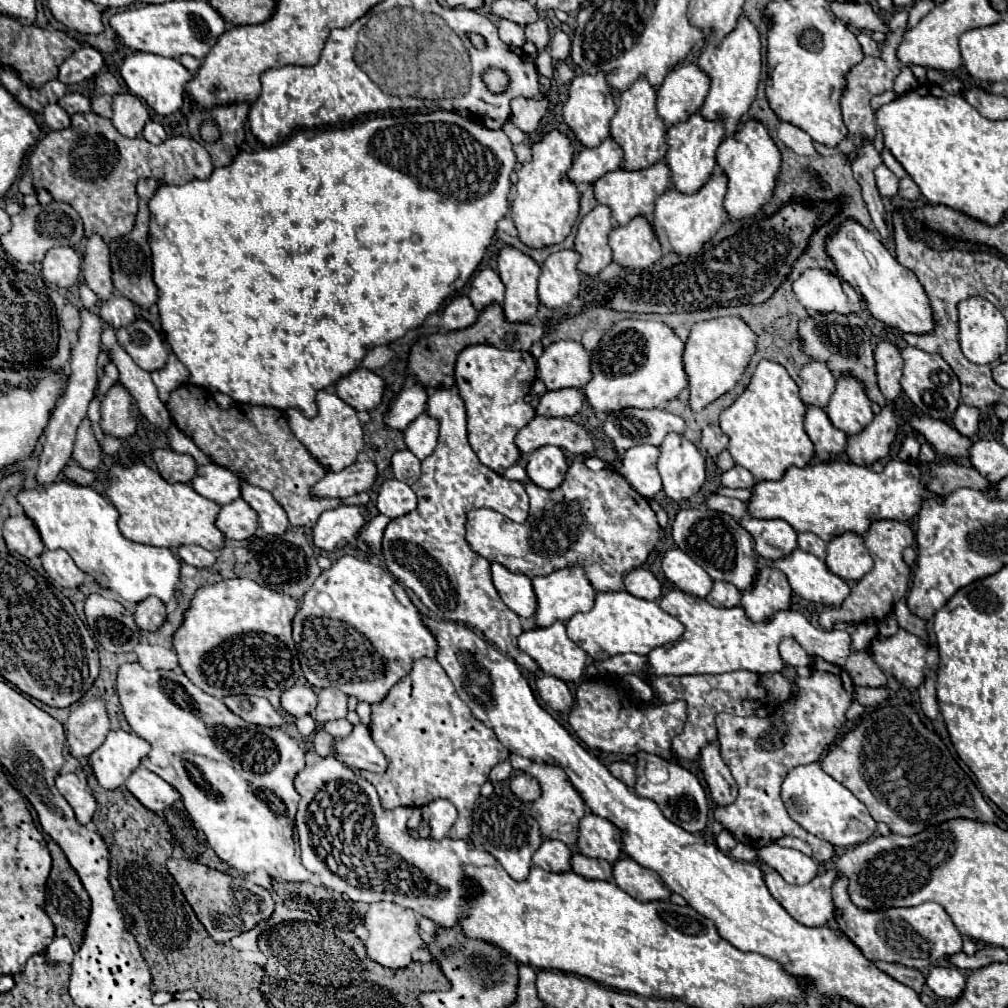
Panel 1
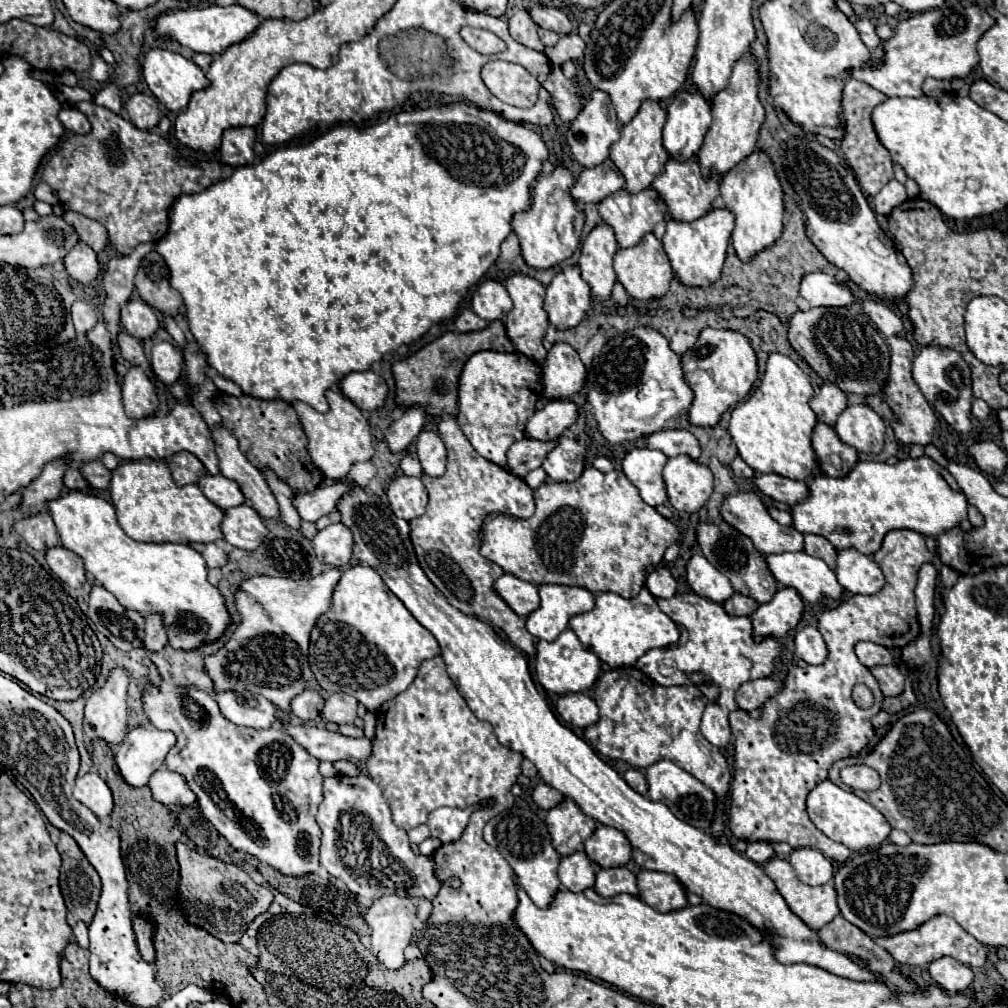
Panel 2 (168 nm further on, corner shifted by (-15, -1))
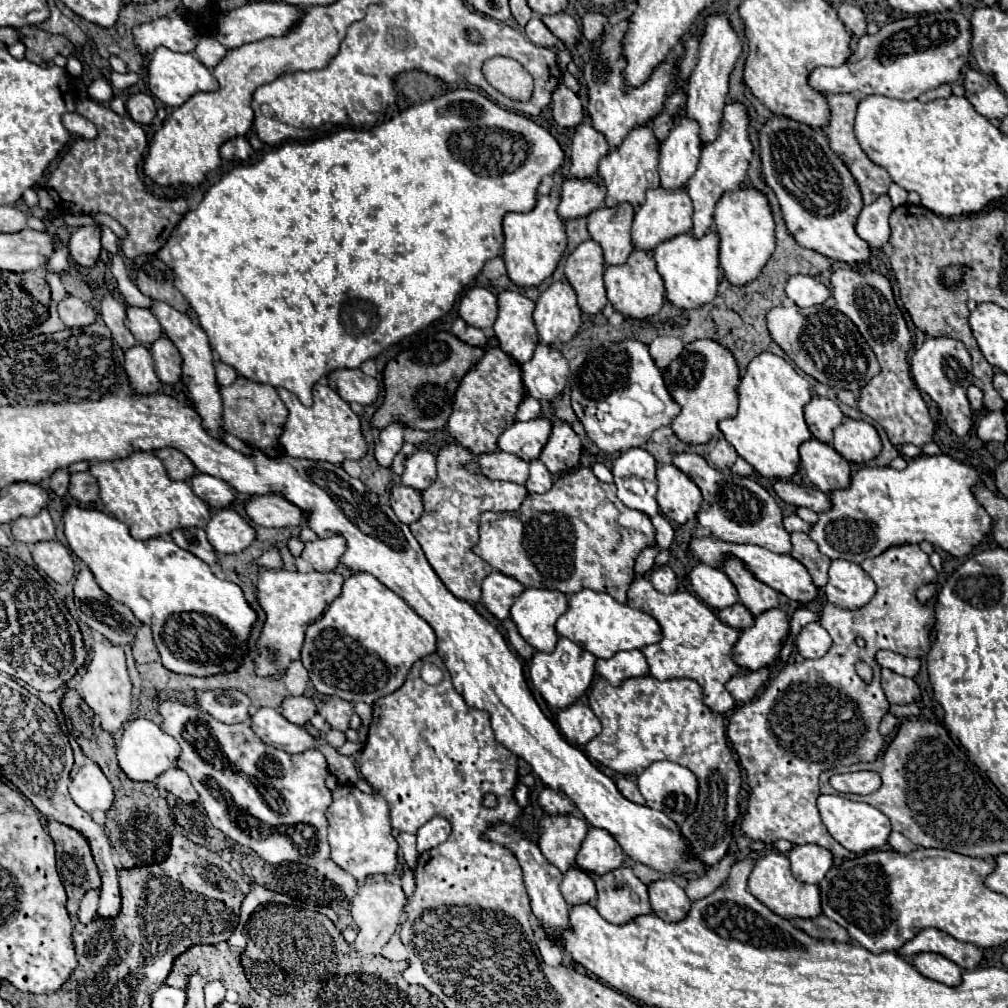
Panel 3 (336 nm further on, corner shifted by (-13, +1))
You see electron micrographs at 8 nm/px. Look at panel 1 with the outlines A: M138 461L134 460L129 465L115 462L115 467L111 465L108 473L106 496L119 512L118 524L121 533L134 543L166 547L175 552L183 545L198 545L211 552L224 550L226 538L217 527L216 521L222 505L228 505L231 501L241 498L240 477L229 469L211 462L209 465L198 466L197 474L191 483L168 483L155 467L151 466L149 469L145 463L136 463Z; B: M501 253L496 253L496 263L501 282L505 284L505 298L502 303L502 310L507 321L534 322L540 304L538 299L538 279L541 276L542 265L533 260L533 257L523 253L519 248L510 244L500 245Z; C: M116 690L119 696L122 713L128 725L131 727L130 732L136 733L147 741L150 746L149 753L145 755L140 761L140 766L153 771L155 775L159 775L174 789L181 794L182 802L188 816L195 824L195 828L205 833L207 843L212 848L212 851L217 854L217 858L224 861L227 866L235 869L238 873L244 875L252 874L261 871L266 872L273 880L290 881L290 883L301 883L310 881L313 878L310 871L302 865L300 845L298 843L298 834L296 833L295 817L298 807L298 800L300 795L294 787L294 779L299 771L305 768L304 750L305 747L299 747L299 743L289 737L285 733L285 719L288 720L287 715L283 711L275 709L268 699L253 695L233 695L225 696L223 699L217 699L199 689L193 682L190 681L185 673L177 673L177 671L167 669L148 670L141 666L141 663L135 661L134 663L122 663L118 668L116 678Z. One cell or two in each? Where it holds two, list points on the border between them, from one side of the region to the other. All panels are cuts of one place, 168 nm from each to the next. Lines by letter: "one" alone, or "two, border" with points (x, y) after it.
A: two, border (189, 484), (202, 496), (214, 500), (220, 506)
B: one
C: two, border (222, 699), (222, 702), (230, 710), (246, 721), (262, 726), (284, 727)

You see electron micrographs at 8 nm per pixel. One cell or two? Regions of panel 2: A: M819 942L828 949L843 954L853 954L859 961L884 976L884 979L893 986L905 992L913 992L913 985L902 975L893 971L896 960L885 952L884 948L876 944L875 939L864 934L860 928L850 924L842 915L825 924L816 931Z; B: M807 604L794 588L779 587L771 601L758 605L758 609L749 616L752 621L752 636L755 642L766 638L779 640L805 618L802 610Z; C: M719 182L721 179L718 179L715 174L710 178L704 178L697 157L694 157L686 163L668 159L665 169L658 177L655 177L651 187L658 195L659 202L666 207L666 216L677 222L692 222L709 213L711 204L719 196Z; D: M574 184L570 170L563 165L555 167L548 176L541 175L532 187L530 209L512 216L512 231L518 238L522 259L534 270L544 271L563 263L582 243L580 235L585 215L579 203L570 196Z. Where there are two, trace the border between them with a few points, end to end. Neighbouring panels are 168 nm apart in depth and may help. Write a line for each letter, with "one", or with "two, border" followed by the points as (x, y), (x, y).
A: one
B: one
C: one
D: one

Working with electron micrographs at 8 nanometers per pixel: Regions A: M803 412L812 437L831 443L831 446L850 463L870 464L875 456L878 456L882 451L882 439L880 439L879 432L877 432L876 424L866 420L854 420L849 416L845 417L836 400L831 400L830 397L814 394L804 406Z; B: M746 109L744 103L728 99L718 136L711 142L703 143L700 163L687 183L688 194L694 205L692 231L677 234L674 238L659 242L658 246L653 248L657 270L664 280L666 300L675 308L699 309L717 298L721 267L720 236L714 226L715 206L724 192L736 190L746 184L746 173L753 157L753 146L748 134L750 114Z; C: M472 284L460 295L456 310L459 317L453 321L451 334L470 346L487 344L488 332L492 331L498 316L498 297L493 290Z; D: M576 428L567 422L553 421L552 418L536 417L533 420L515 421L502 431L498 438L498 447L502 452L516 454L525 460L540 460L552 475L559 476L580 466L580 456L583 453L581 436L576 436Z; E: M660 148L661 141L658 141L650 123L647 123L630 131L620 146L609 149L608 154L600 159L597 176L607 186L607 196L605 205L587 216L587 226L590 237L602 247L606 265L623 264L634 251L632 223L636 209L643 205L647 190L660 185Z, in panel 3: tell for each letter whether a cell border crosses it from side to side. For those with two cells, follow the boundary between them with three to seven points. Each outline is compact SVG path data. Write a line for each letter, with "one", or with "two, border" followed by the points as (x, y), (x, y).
A: two, border (844, 416), (832, 430), (831, 442)
B: two, border (714, 226), (700, 237), (695, 237), (691, 232)
C: two, border (459, 317), (472, 325), (487, 330)
D: two, border (554, 421), (547, 441), (539, 451), (537, 459)
E: two, border (604, 205), (615, 206), (629, 201), (637, 206)

